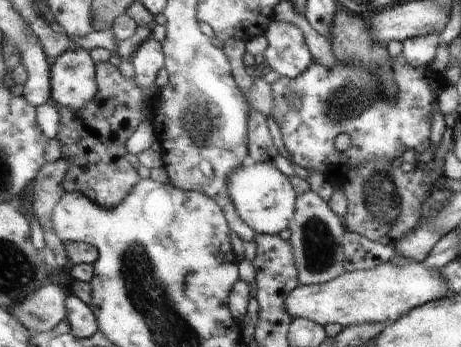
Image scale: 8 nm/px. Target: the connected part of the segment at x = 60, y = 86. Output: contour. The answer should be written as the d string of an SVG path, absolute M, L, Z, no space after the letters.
M85 48L68 49L52 66L52 82L55 103L82 110L99 93L98 63Z

